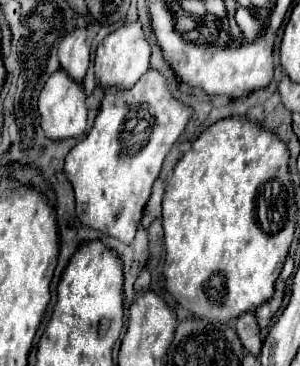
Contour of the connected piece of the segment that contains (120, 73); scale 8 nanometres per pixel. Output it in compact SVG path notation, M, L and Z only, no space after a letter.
M139 19L123 23L119 29L109 33L95 51L95 77L103 87L133 87L141 75L149 69L149 57L151 57L151 45L147 41L147 35L143 31L143 25Z

